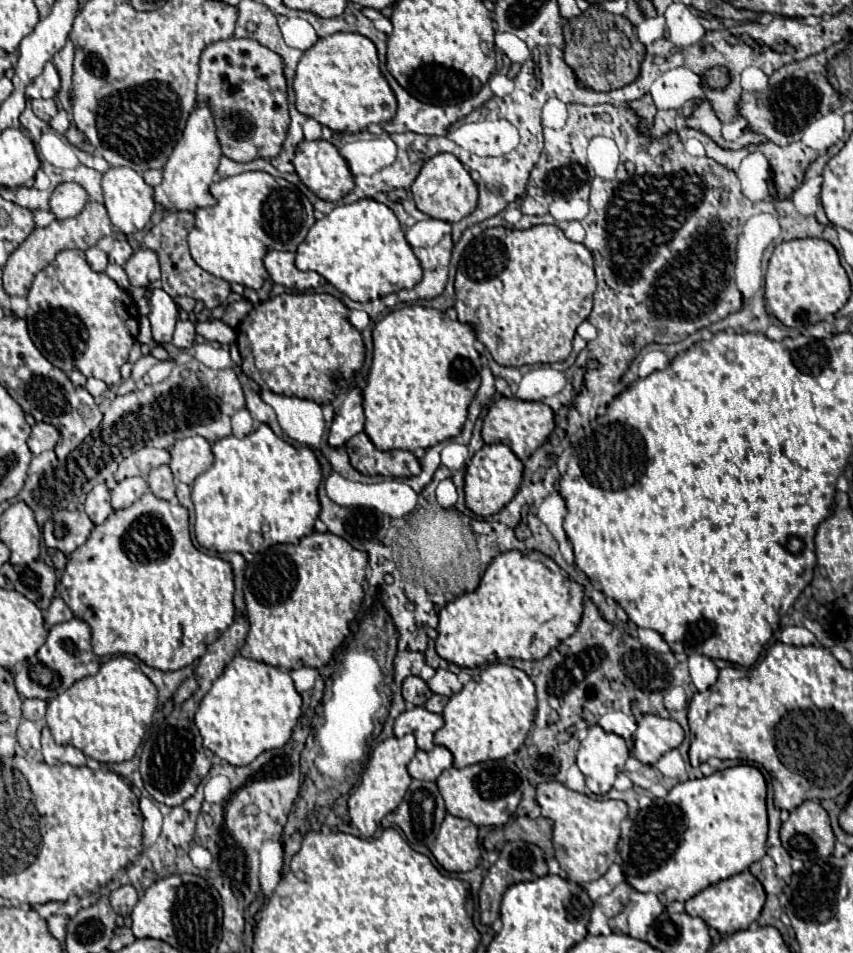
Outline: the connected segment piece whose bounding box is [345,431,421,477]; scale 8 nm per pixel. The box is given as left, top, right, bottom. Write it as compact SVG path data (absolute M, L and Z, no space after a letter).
M361 431L353 435L345 449L351 457L351 465L363 475L385 475L385 477L413 477L419 475L419 459L409 451L379 451L371 439Z

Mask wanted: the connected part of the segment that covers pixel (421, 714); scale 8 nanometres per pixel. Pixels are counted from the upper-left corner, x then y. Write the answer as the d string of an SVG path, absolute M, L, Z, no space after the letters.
M413 707L411 711L403 711L395 719L395 737L403 737L405 733L413 733L417 739L417 747L423 751L431 751L433 735L443 727L443 717L427 711L425 707Z

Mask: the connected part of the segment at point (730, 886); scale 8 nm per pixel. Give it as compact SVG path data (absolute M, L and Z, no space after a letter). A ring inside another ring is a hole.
M743 871L715 885L709 885L705 891L691 897L685 903L685 913L691 917L699 915L709 927L715 927L719 933L735 933L735 931L747 929L751 923L757 921L763 909L763 903L765 903L763 885L749 871Z

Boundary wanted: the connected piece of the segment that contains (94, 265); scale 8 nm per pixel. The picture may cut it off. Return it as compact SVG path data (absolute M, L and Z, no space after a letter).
M91 247L91 249L85 251L85 255L87 255L87 263L89 263L89 267L93 271L97 271L97 273L103 273L105 271L105 267L107 267L109 261L107 261L107 255L101 249Z

